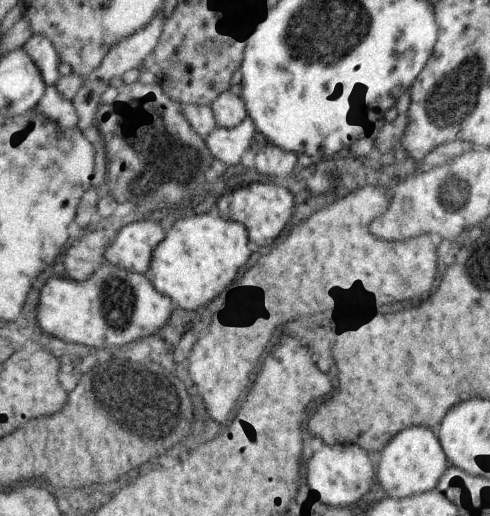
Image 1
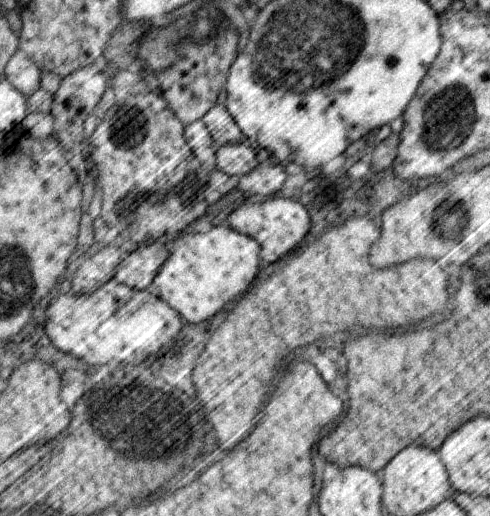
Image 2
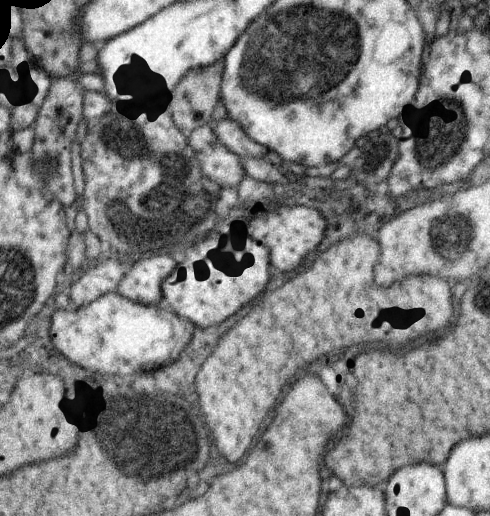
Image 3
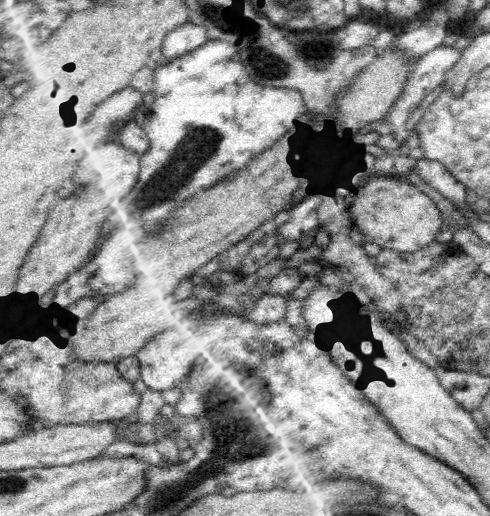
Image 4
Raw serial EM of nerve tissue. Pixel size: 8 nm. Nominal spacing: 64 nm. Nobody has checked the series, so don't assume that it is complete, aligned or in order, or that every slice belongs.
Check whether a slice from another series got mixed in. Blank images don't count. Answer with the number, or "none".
4

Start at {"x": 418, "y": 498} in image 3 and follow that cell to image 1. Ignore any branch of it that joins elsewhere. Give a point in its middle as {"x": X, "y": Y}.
{"x": 414, "y": 462}

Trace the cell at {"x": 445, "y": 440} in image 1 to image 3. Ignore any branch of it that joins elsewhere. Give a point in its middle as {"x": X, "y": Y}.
{"x": 482, "y": 475}

